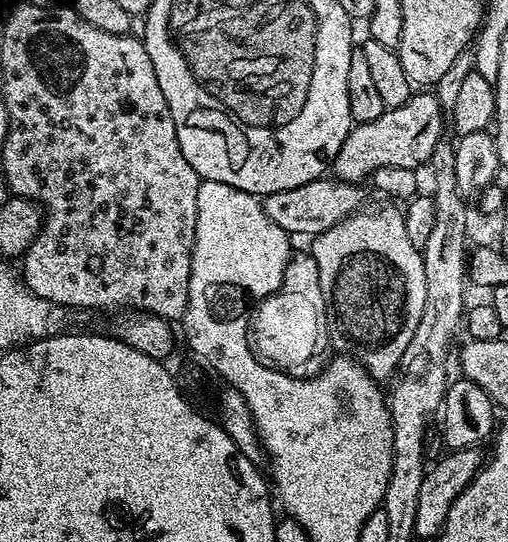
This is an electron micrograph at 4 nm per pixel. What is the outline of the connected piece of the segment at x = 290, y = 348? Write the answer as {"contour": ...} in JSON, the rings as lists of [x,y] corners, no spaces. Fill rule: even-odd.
{"contour":[[[294,252],[284,270],[281,289],[262,298],[250,312],[248,343],[268,364],[287,375],[308,378],[317,373],[318,364],[309,363],[331,343],[331,321],[326,299],[319,285],[319,271],[310,252]]]}

